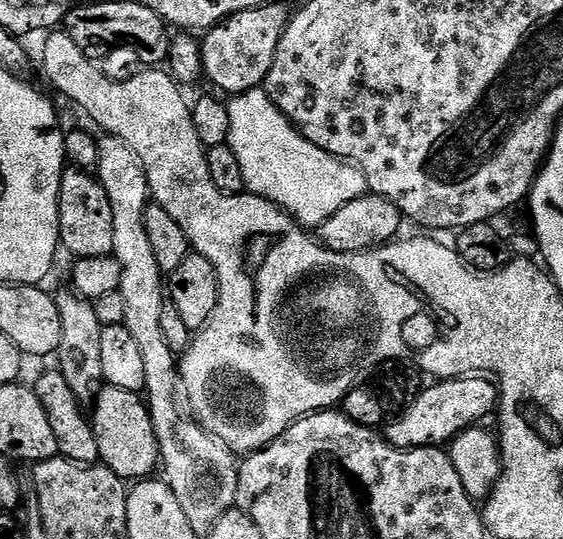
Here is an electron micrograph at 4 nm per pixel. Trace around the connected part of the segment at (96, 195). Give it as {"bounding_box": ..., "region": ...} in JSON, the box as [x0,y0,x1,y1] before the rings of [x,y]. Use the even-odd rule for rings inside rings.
{"bounding_box":[60,166,114,258],"region":[[[71,166],[65,167],[60,187],[60,243],[72,258],[98,258],[114,253],[114,210],[110,210],[110,198],[106,198],[106,190],[93,173]]]}

